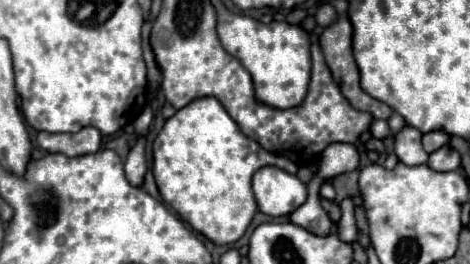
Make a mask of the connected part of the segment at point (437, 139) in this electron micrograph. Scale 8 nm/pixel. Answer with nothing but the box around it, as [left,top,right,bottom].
[423,131,449,153]

